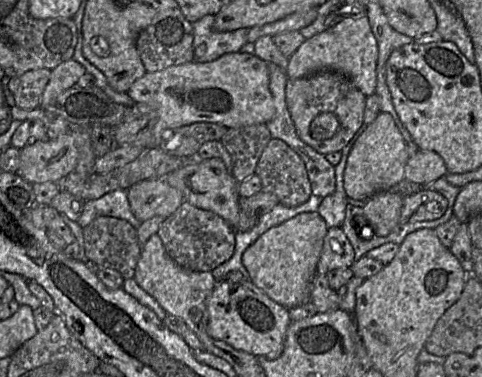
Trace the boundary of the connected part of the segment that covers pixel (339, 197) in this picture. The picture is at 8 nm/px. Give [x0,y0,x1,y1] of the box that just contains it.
[317,124,367,228]

